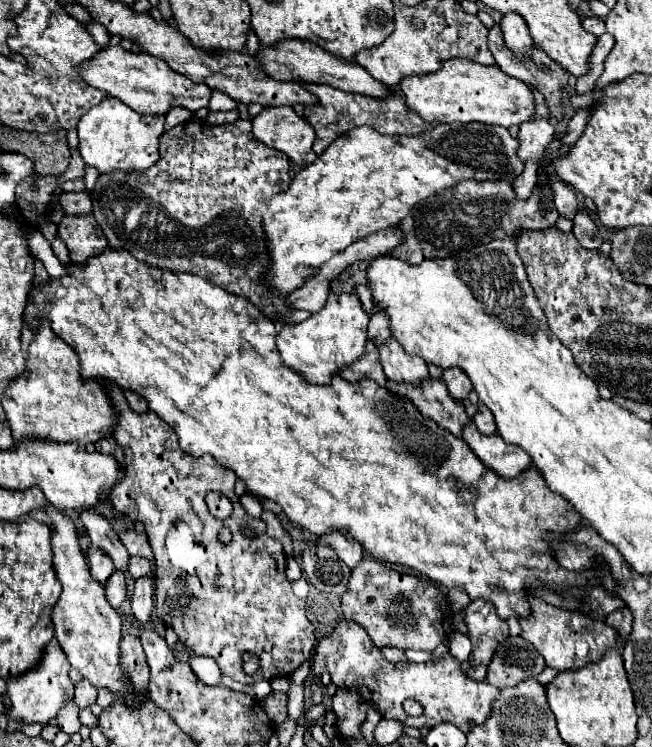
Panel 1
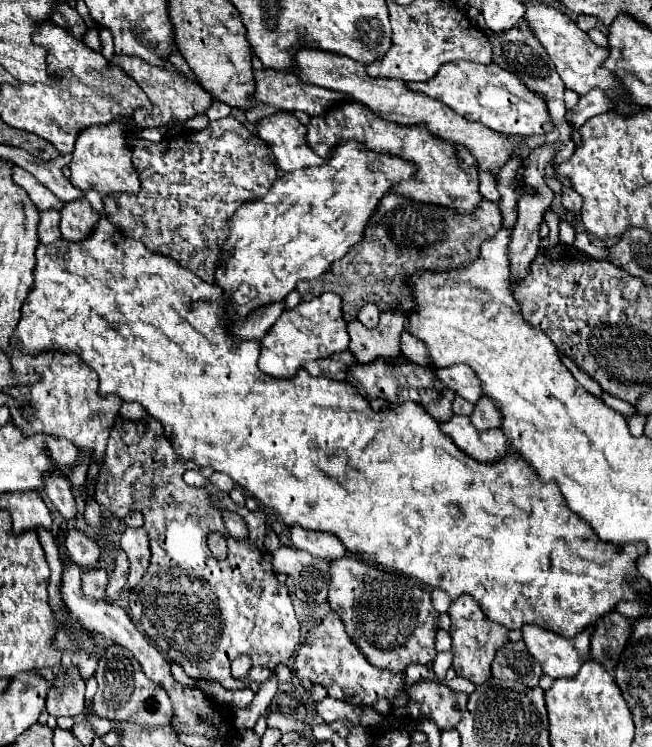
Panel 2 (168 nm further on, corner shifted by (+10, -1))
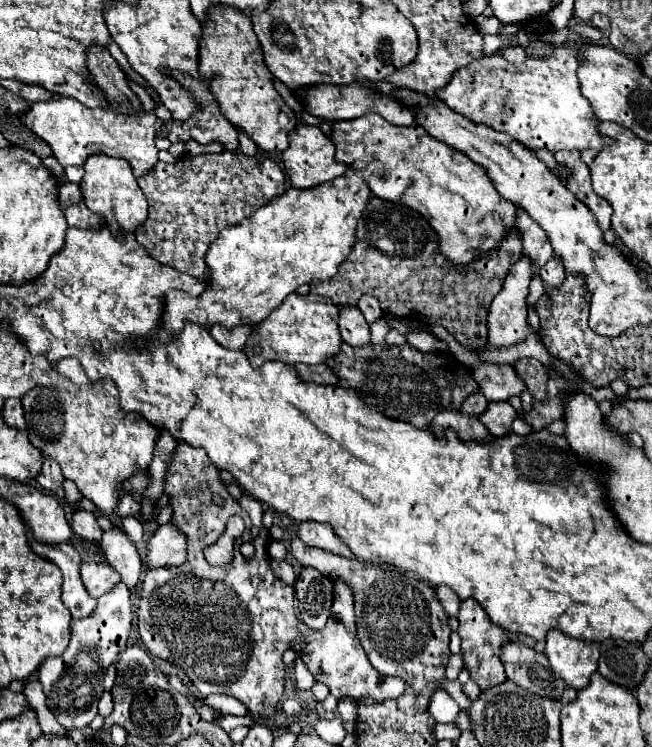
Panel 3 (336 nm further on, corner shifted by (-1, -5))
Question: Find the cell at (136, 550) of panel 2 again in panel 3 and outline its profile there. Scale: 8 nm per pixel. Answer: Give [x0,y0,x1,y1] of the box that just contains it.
[144,521,186,569]

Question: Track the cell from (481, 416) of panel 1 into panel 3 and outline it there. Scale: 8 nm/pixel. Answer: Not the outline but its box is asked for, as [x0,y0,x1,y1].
[478,401,516,437]

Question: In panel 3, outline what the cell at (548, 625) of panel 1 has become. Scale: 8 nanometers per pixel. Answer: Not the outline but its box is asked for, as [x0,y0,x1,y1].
[544,629,598,689]

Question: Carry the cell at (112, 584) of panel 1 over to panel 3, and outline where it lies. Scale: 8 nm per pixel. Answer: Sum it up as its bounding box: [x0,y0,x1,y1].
[80,563,120,599]

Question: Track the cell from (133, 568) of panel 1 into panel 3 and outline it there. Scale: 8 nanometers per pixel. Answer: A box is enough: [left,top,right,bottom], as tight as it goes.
[38,583,132,729]

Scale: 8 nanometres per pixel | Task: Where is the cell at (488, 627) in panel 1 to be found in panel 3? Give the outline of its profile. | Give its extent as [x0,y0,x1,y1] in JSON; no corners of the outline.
[458,599,534,691]

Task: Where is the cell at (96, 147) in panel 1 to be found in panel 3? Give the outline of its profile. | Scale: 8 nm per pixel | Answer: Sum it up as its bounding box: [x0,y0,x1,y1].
[80,155,148,237]

